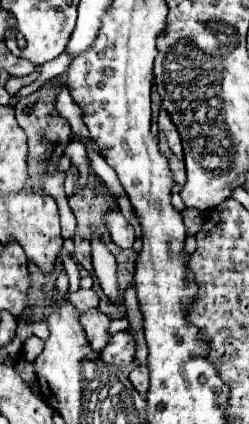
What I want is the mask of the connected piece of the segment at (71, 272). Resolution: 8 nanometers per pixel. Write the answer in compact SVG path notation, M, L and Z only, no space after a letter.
M61 251L59 258L61 260L61 263L64 266L64 269L67 272L68 278L69 278L69 291L68 293L74 293L79 290L80 288L80 275L78 268L75 264L75 262L72 260L70 254L68 254L66 251Z

